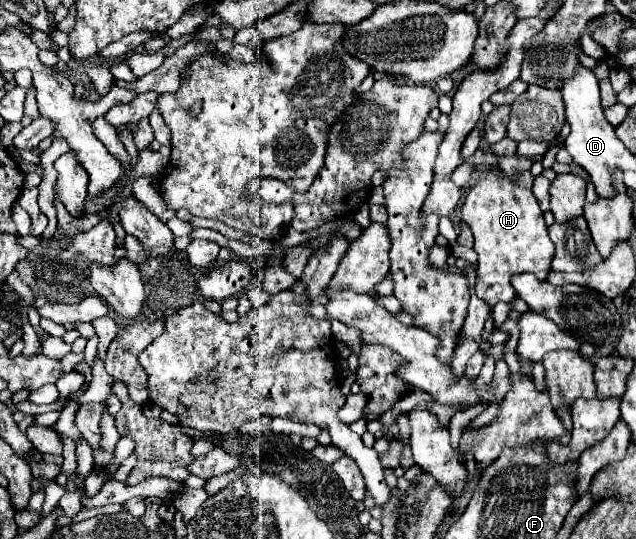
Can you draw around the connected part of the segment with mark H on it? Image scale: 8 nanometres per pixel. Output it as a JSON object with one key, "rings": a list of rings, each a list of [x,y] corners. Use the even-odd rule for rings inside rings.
{"rings":[[[489,168],[481,174],[477,184],[467,190],[465,202],[461,204],[461,216],[471,226],[475,238],[477,260],[477,282],[475,294],[489,306],[497,302],[511,302],[515,298],[513,286],[509,282],[515,272],[533,272],[537,278],[545,278],[551,268],[553,242],[547,236],[547,224],[539,202],[535,200],[531,186],[533,174],[517,172],[515,178],[501,176],[499,170]]]}

